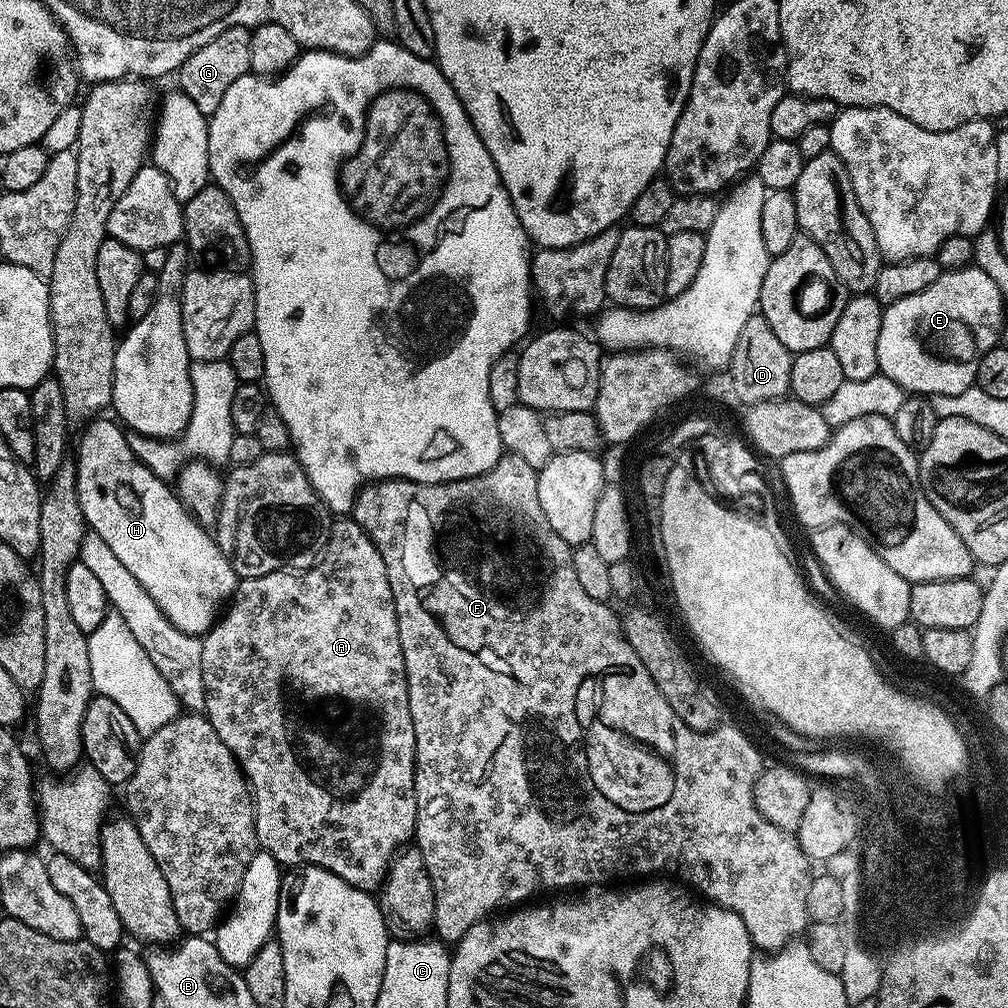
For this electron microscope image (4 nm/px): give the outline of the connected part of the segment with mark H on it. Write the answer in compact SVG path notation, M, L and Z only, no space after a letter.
M104 418L89 419L83 425L83 428L85 428L84 433L80 436L80 441L77 444L75 441L74 444L74 450L76 446L76 457L74 457L76 466L76 493L78 494L78 506L82 506L84 523L90 531L98 534L98 538L102 538L102 542L106 542L106 546L110 546L110 550L114 550L118 562L122 562L122 566L126 566L126 570L130 570L130 574L134 574L134 578L138 578L142 590L146 590L146 594L150 594L150 598L154 598L154 602L160 607L162 614L166 614L166 618L170 618L170 622L174 626L178 626L178 630L182 630L191 636L203 637L204 633L210 631L213 624L216 623L225 605L231 601L232 593L235 592L238 583L236 571L230 566L230 562L223 550L216 545L213 535L203 525L197 523L192 513L181 503L175 491L170 487L169 481L158 478L137 458L134 450L130 450L125 429L115 419L100 419Z

